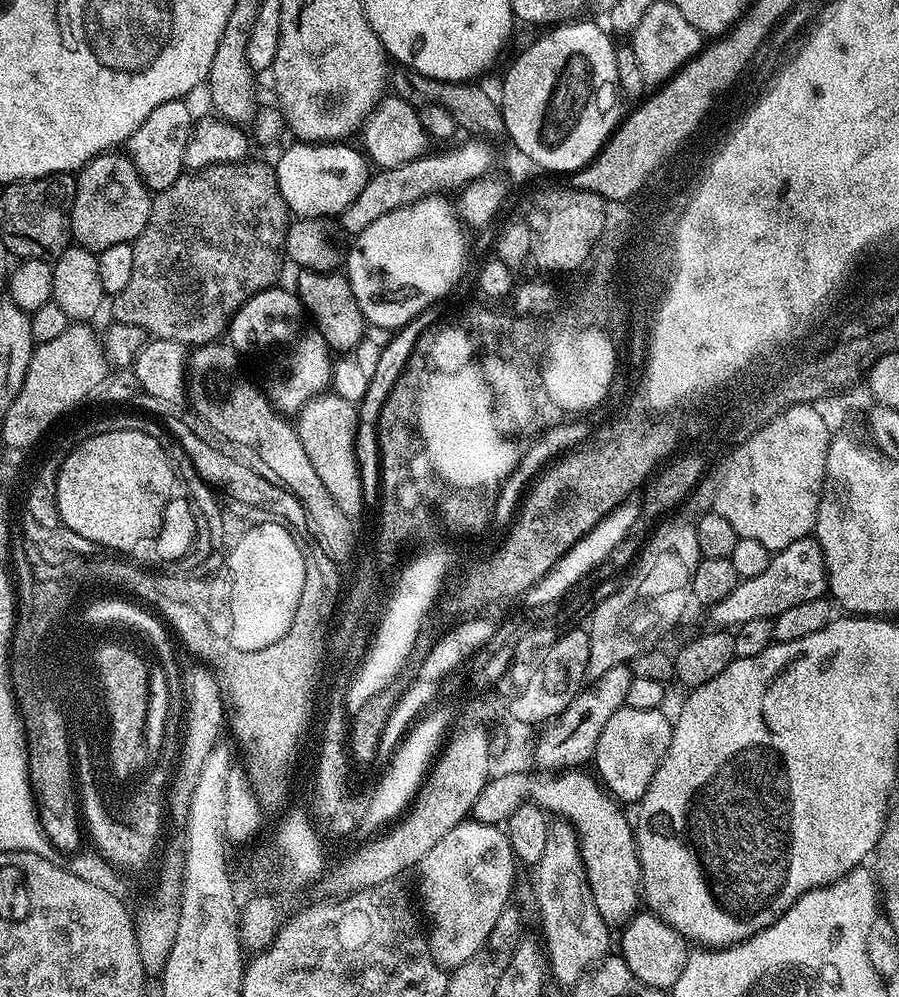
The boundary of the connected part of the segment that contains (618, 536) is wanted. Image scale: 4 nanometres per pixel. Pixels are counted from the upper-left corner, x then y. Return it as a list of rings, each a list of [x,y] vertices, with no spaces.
[[[621,501],[620,504],[613,507],[611,511],[604,515],[583,538],[579,539],[578,542],[576,542],[558,562],[554,563],[554,565],[543,574],[542,578],[537,580],[533,587],[530,588],[528,594],[528,604],[530,607],[538,608],[538,606],[550,604],[560,597],[560,599],[563,599],[584,575],[595,569],[595,567],[603,561],[605,556],[607,556],[608,552],[635,529],[641,515],[642,506],[633,501]]]

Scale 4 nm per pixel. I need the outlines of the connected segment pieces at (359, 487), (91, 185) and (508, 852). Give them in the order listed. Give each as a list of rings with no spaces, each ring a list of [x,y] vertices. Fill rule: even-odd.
[[[335,394],[315,396],[298,413],[294,427],[302,442],[302,450],[310,458],[315,473],[322,480],[326,490],[330,492],[334,502],[338,502],[338,510],[342,514],[356,518],[366,508],[363,484],[360,481],[359,466],[356,464],[355,436],[359,424],[357,405],[346,402],[346,398]]]
[[[127,155],[96,156],[79,169],[76,176],[71,239],[79,247],[88,248],[97,254],[110,246],[132,244],[138,234],[146,230],[146,222],[152,209],[152,197],[153,193],[148,191]]]
[[[465,820],[444,834],[420,859],[416,867],[420,910],[426,925],[431,956],[440,967],[451,970],[472,957],[484,945],[498,916],[509,903],[516,859],[507,833],[497,825]]]

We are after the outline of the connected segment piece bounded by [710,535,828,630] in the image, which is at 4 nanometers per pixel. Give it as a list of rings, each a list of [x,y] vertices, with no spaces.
[[[811,535],[790,542],[780,552],[769,559],[766,570],[762,574],[754,574],[754,578],[740,580],[722,598],[722,602],[711,605],[713,625],[724,630],[735,629],[742,622],[750,622],[750,618],[766,618],[772,620],[782,610],[790,610],[790,606],[798,606],[801,602],[821,599],[828,592],[828,571],[824,565],[824,555],[820,543]]]

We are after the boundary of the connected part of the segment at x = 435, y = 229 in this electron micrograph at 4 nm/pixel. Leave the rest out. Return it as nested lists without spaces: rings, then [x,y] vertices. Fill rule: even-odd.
[[[439,195],[394,210],[359,232],[346,252],[346,275],[365,321],[393,330],[440,302],[464,272],[464,232],[457,209]]]

